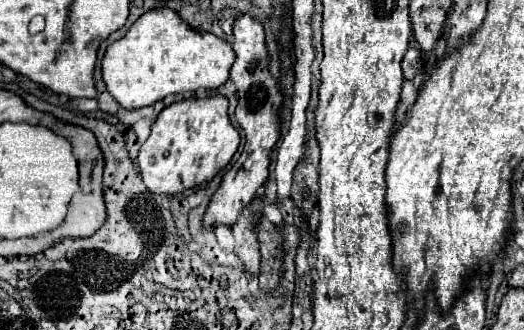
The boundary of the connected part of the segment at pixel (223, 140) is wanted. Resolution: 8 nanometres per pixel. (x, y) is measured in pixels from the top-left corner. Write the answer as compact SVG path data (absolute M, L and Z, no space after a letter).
M189 98L173 102L155 120L151 136L141 146L137 164L145 186L155 194L177 194L211 180L233 158L239 146L239 132L231 126L227 98Z

